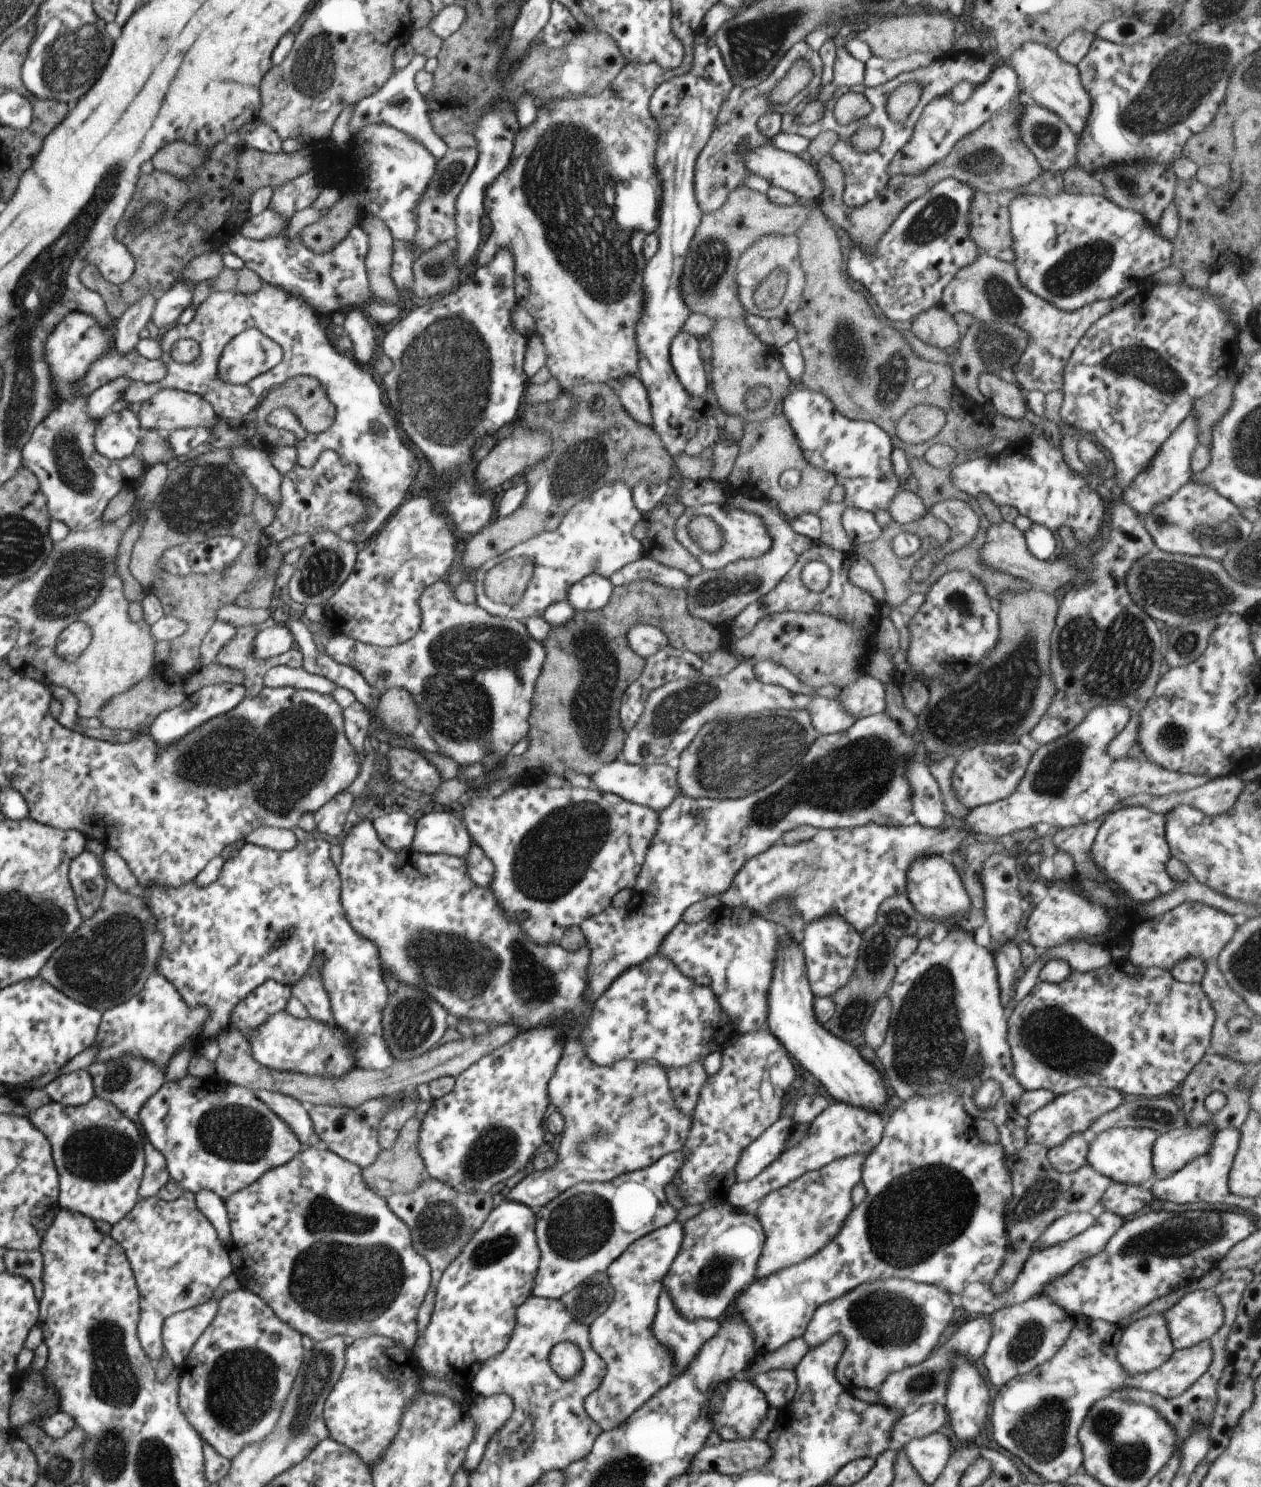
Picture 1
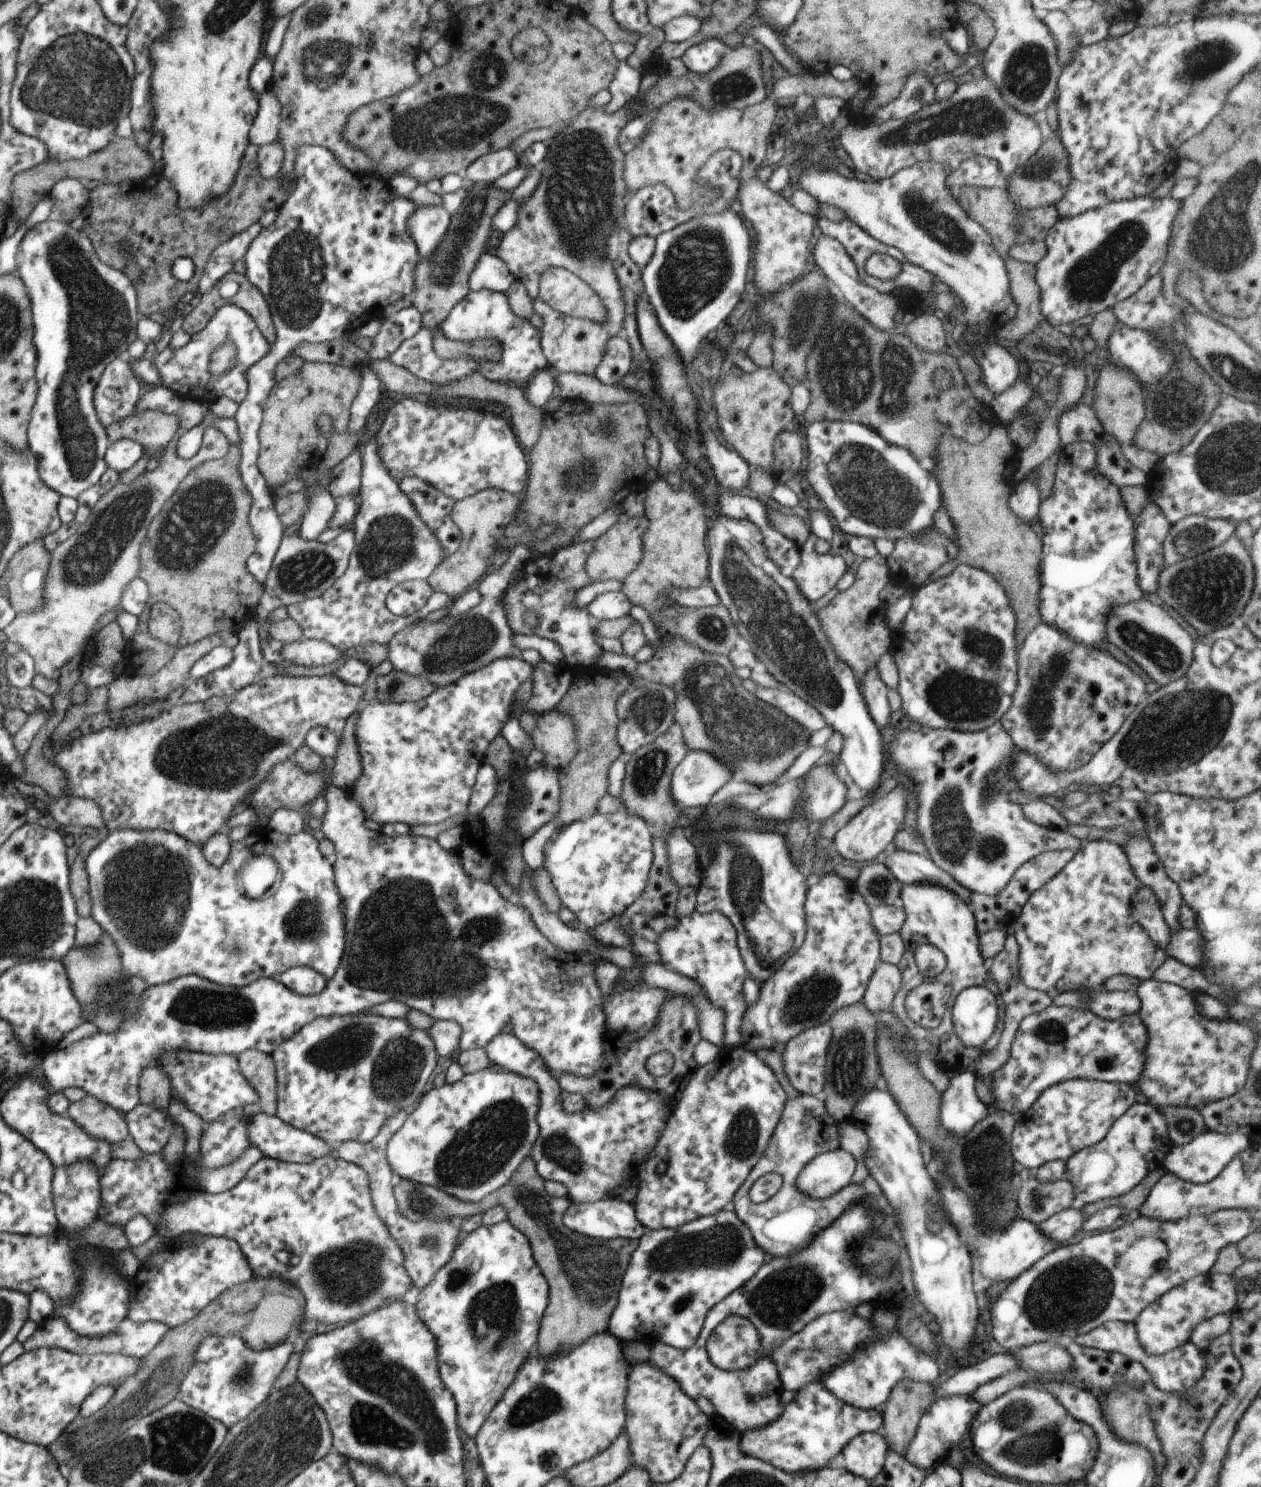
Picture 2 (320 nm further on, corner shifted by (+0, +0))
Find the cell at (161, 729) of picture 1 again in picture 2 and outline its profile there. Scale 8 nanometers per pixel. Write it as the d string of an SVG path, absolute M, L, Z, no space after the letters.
M254 618L244 623L237 632L238 641L235 643L235 646L231 648L231 663L212 670L209 674L195 679L195 682L187 684L180 698L180 702L200 703L205 702L211 697L230 697L238 690L241 690L243 687L257 680L256 674L259 670L259 666L261 666L262 659L257 627L257 621Z

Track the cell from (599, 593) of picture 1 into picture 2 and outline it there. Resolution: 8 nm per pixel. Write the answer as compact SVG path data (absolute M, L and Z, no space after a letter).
M609 591L597 595L585 608L585 611L598 621L612 621L629 616L632 604L621 591Z

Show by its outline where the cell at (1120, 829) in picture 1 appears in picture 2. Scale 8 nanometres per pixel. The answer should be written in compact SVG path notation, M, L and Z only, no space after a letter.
M1107 841L1083 842L1075 854L1070 854L1063 869L1029 895L1010 926L1018 946L1017 968L1021 982L1028 989L1044 992L1052 998L1079 987L1099 989L1115 974L1135 976L1140 981L1149 979L1167 956L1130 917L1130 898L1139 885L1119 845Z

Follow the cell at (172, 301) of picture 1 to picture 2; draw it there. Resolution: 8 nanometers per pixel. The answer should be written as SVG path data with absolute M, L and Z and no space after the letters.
M255 221L244 231L233 235L213 249L213 252L208 256L201 278L198 280L197 294L201 295L213 289L214 284L231 270L234 262L243 260L245 251L261 229L261 225Z

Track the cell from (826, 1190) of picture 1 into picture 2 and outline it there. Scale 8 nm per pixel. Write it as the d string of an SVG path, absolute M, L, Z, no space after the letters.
M841 1148L821 1151L797 1175L796 1187L808 1197L824 1199L851 1182L855 1159Z

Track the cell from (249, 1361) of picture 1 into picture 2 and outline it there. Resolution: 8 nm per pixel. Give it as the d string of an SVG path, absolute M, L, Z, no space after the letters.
M236 1336L205 1337L197 1345L194 1363L178 1386L177 1398L229 1428L269 1396L291 1353L291 1340L257 1351Z

